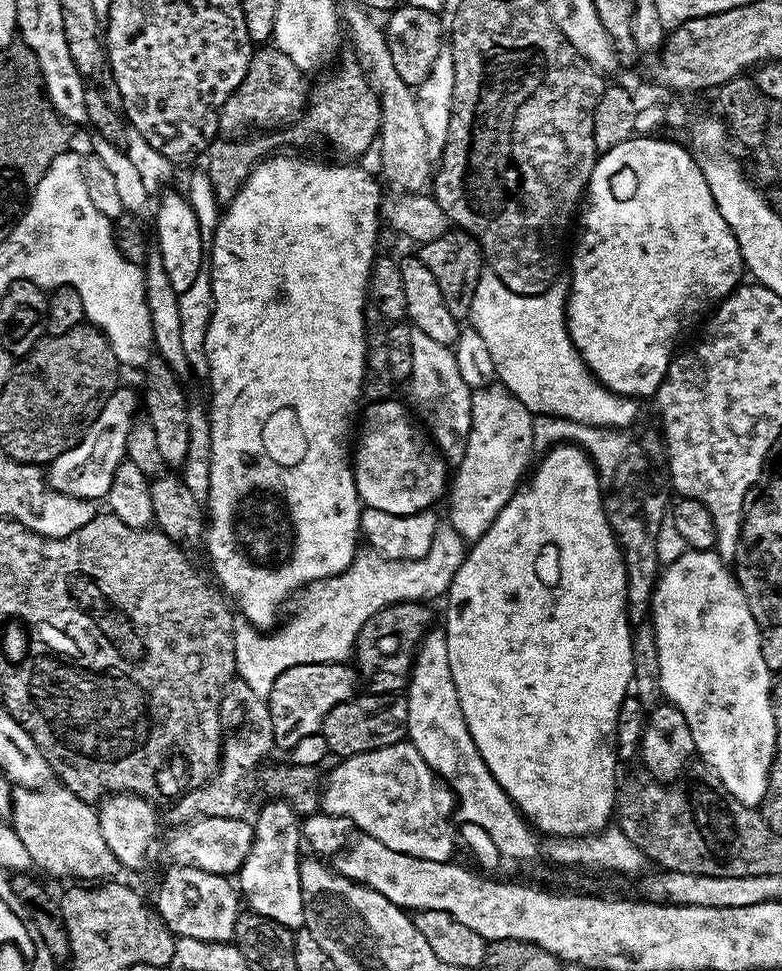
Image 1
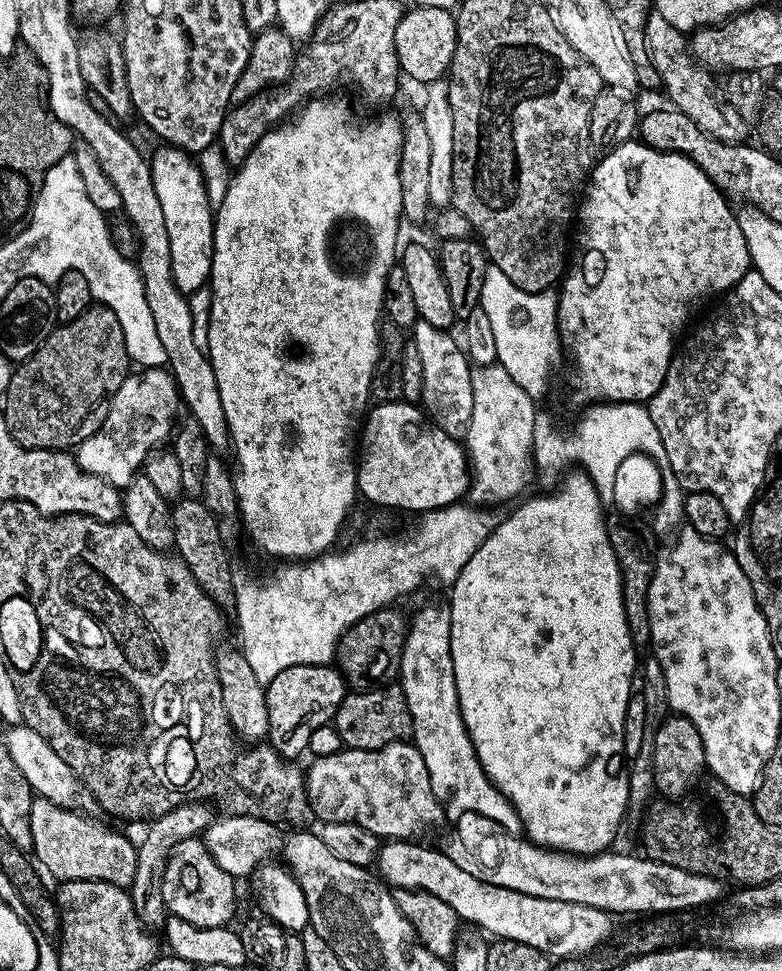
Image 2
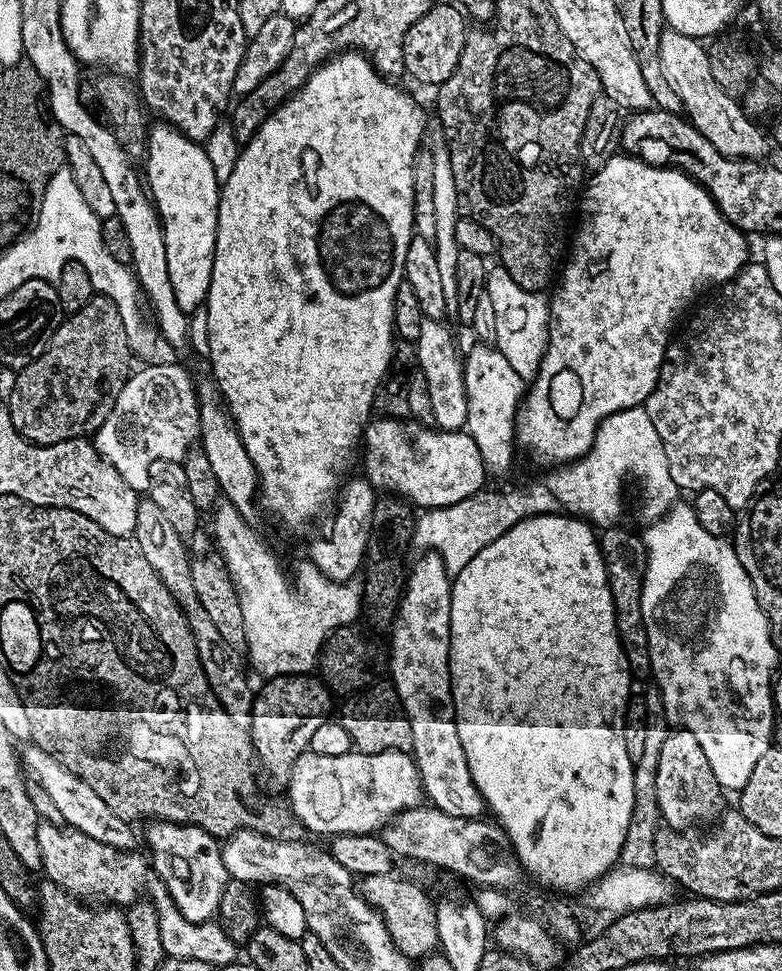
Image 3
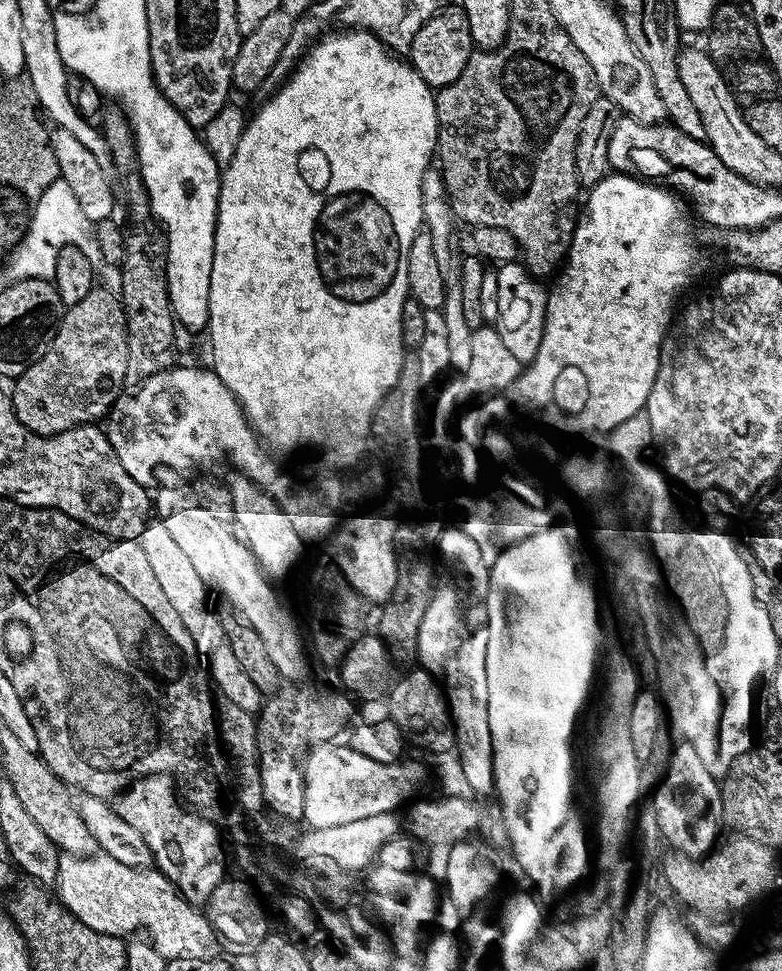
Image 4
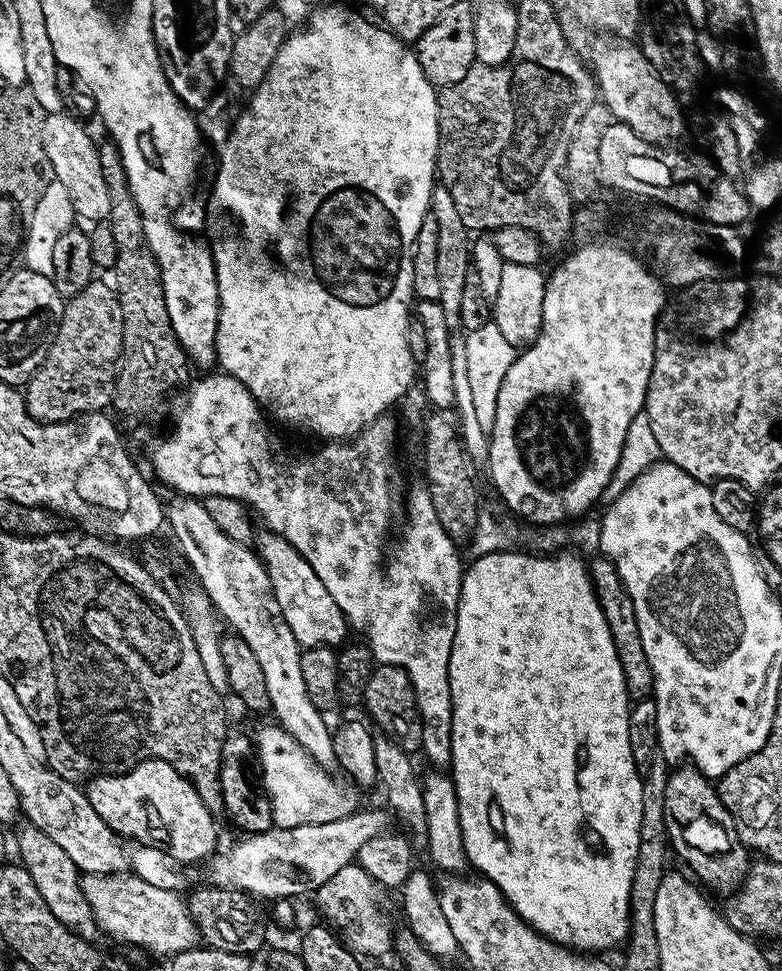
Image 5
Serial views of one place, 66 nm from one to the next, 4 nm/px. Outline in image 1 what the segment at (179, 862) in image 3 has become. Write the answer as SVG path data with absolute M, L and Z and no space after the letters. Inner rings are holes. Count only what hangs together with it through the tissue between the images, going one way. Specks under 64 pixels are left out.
M172 866L160 884L154 907L173 936L223 944L235 937L236 918L242 911L242 900L227 875L208 873L194 867Z

